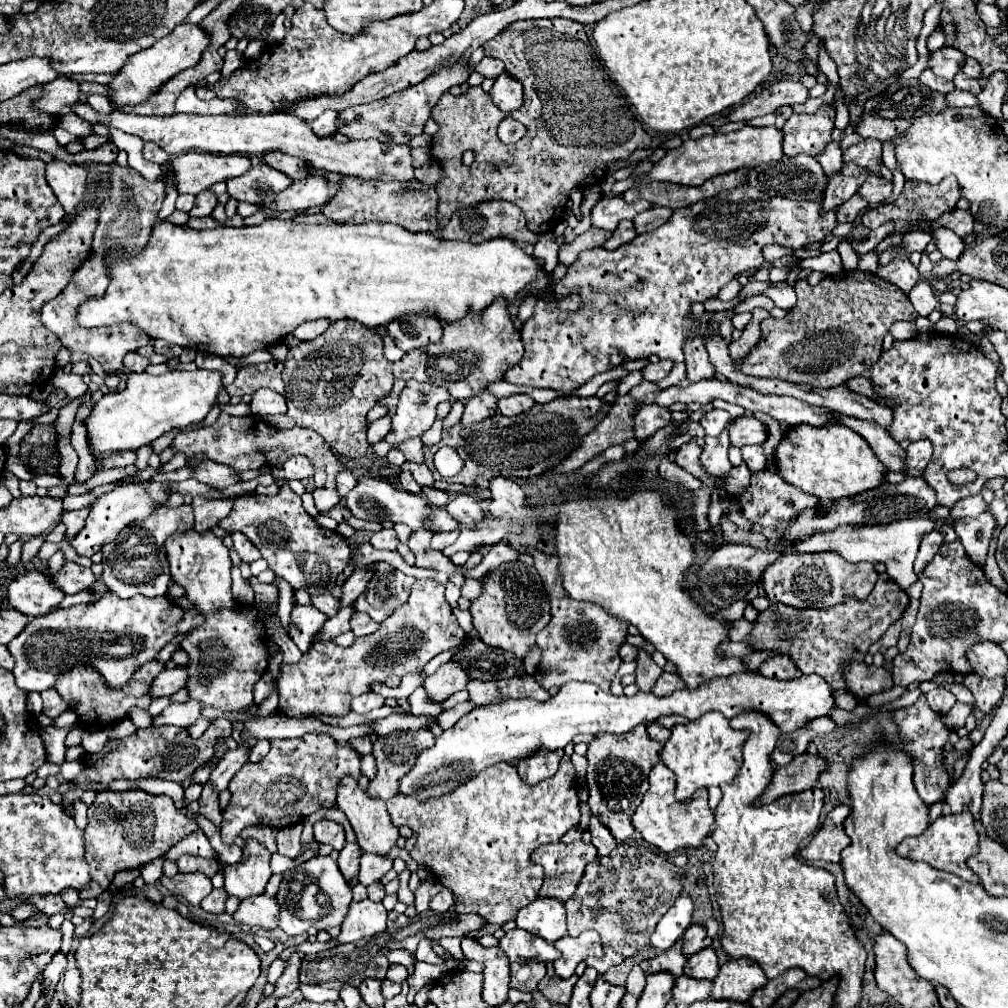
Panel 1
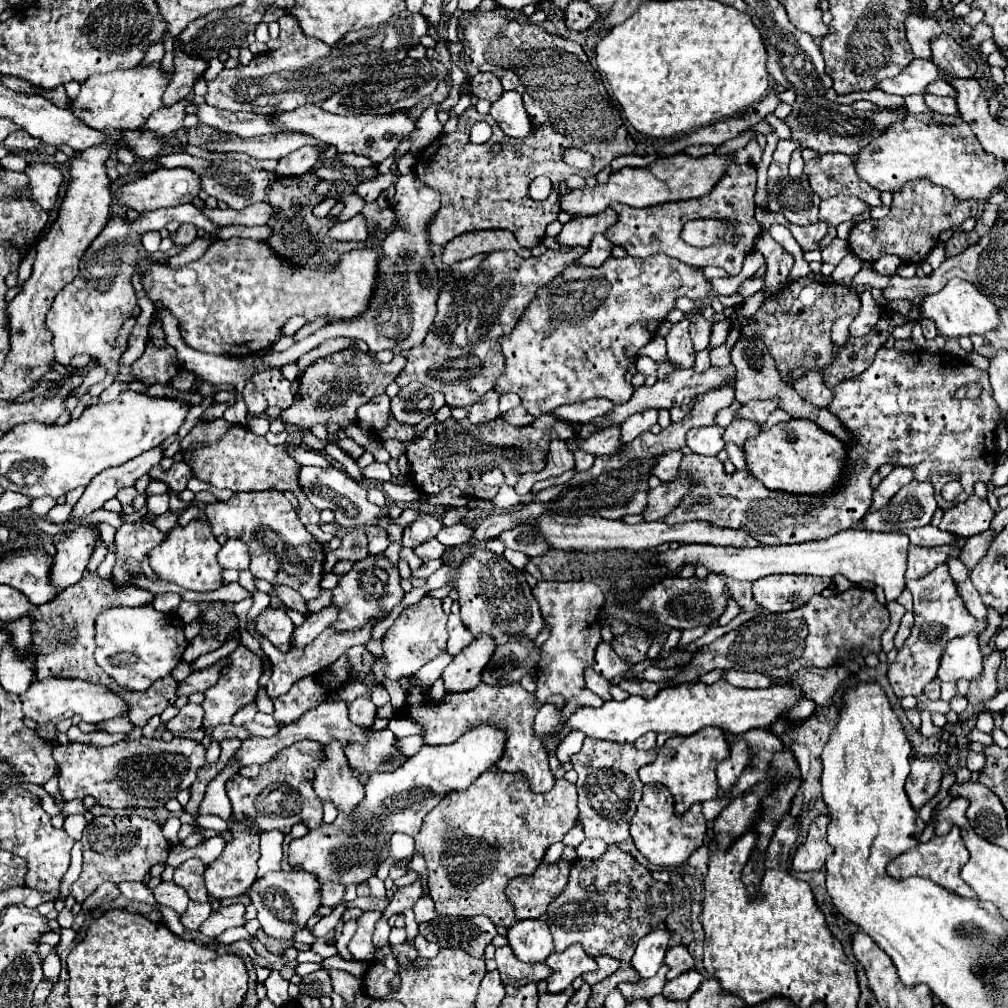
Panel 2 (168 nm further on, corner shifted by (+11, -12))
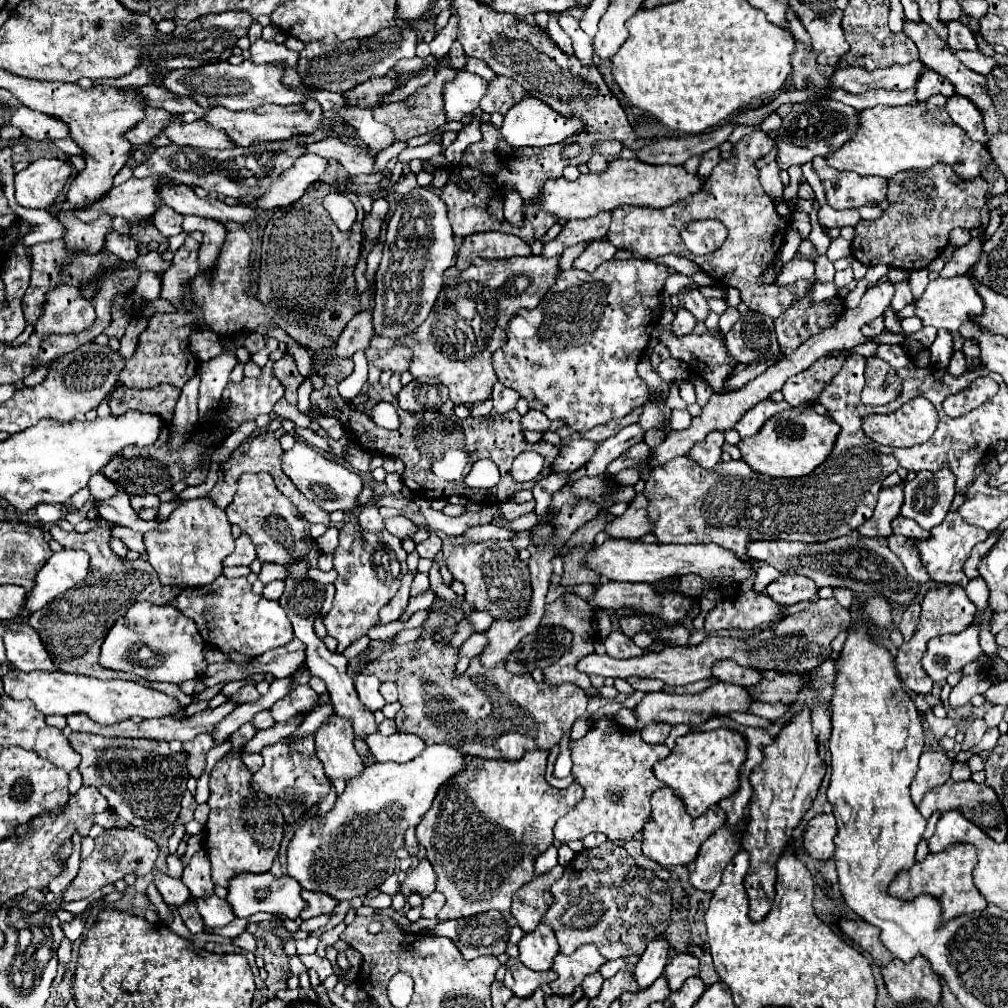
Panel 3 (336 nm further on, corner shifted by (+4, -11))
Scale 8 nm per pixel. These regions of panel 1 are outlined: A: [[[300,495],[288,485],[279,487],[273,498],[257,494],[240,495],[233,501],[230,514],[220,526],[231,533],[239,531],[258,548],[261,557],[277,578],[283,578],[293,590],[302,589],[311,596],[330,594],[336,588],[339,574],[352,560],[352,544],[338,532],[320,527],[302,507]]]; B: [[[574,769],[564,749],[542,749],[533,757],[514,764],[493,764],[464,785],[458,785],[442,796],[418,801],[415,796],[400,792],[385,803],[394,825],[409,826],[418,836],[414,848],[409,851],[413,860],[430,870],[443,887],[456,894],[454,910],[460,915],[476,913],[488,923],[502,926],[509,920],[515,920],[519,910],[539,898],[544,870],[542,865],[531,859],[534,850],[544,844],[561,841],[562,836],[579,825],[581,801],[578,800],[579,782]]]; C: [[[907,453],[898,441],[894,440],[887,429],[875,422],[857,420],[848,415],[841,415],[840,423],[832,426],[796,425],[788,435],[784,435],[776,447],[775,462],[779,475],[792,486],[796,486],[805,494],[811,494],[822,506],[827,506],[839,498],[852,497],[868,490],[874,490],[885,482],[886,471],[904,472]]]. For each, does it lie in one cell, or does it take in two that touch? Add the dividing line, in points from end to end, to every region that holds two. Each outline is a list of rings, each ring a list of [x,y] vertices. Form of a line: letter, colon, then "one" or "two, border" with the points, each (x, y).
A: one
B: two, border (565, 755), (550, 777), (534, 785), (526, 784), (519, 777), (515, 764)
C: two, border (840, 423), (856, 432), (887, 469)

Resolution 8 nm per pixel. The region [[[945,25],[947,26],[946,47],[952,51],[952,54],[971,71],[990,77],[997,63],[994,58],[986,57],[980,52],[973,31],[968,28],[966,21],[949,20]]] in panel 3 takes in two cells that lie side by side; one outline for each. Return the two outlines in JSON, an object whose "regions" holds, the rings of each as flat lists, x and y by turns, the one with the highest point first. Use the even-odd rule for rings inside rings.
{"regions":[[[949,20,947,26,947,44,954,50,979,50,973,31,968,28,966,21]],[[947,43,946,47,952,51,952,54,955,55,957,59,965,65,965,67,987,77,990,77,990,74,994,69,994,65,997,64,994,58,986,57,986,55,983,55,980,50,954,50,951,49,950,45]]]}

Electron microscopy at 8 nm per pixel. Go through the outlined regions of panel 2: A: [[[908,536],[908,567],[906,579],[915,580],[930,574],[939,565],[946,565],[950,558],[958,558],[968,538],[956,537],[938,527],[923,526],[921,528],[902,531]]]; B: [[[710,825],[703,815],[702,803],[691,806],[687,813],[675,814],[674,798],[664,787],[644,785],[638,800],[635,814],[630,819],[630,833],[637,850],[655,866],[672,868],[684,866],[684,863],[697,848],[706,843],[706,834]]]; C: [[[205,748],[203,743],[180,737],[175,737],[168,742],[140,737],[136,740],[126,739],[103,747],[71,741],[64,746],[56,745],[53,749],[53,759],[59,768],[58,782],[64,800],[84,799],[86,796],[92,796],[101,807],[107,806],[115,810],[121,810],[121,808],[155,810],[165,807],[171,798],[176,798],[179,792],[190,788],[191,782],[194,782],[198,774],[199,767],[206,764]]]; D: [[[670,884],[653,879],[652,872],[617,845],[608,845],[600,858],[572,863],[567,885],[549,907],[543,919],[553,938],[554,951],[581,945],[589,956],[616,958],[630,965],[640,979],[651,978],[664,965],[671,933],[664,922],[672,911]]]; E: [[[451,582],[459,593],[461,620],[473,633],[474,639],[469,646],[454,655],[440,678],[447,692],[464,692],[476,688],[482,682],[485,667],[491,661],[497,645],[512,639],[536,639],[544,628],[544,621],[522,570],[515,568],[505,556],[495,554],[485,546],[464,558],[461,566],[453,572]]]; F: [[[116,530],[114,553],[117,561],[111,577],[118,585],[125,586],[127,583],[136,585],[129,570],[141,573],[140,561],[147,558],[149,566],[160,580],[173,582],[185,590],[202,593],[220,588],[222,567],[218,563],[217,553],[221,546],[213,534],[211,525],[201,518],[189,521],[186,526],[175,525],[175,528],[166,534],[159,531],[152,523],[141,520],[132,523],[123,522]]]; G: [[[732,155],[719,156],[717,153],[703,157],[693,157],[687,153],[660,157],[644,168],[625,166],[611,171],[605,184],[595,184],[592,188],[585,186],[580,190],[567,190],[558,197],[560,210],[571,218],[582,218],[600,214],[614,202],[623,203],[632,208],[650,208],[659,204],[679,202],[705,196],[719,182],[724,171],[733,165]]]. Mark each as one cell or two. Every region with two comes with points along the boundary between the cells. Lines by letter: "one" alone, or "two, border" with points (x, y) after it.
A: two, border (957, 538), (953, 543), (931, 547), (916, 544), (910, 545)
B: one
C: one
D: two, border (664, 926), (661, 925), (652, 929), (638, 940), (629, 962), (630, 964)
E: two, border (474, 637), (479, 633), (488, 633), (497, 644)
F: two, border (167, 533), (149, 551), (147, 557)
G: one

